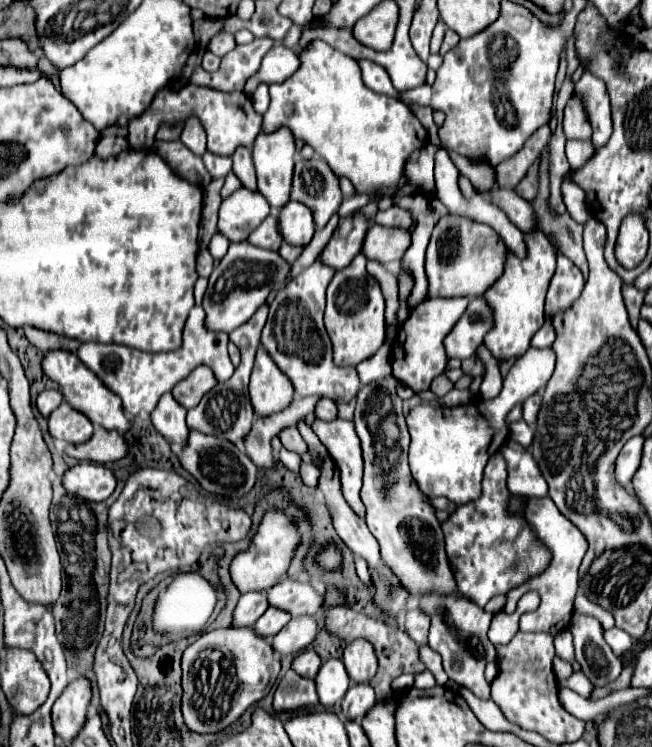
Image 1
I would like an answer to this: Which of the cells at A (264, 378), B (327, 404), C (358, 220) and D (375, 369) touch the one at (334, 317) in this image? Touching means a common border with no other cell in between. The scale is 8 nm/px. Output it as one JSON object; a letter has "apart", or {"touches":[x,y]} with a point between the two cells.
{"A":"apart","B":"apart","C":{"touches":[349,263]},"D":{"touches":[372,355]}}

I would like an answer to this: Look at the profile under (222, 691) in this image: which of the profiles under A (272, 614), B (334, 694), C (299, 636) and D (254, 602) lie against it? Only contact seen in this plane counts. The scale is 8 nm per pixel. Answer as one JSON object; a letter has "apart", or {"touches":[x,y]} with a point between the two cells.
{"A":{"touches":[259,633]},"B":"apart","C":{"touches":[274,649]},"D":{"touches":[241,625]}}

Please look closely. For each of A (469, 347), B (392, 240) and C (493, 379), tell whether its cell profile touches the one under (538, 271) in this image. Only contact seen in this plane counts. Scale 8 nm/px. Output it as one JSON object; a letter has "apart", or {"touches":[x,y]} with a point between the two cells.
{"A":{"touches":[493,318]},"B":"apart","C":{"touches":[491,353]}}

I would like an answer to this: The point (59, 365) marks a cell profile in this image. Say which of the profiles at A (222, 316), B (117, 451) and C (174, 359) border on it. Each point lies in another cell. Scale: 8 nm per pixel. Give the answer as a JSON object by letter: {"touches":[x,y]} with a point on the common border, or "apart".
{"A":"apart","B":{"touches":[110,429]},"C":{"touches":[101,381]}}

